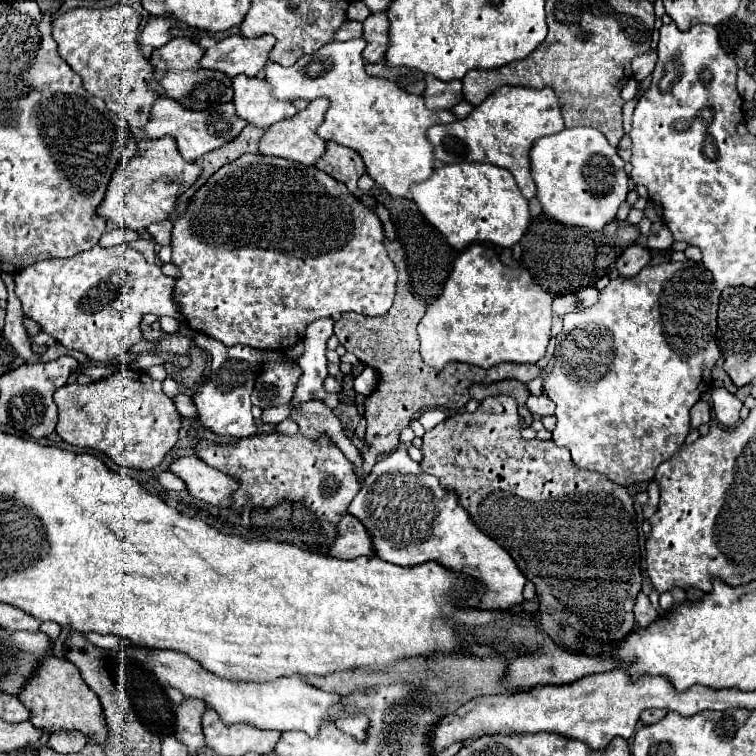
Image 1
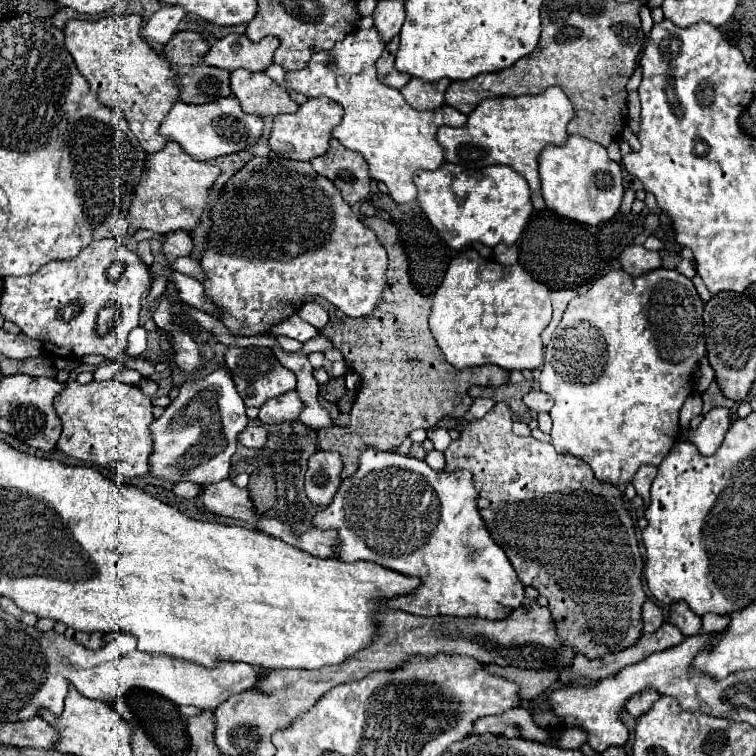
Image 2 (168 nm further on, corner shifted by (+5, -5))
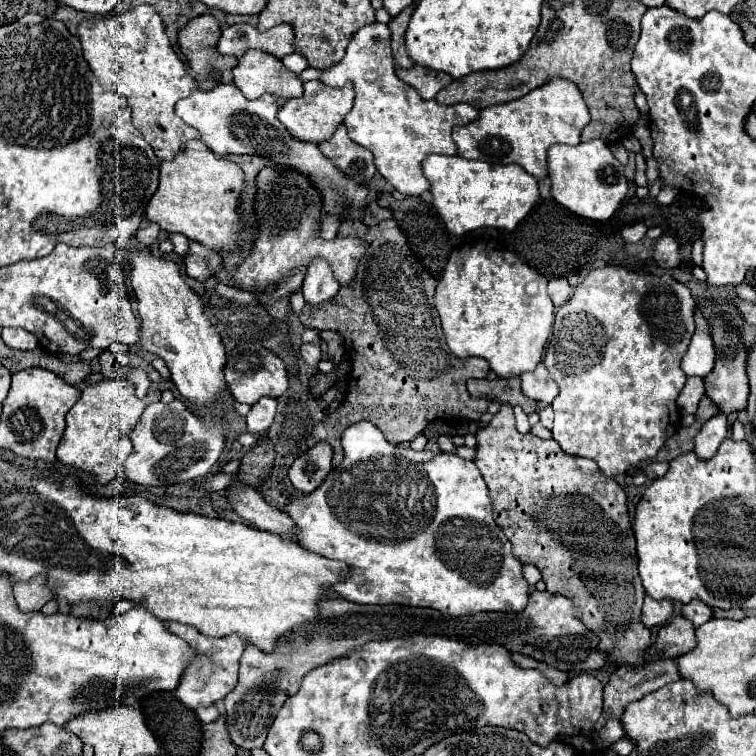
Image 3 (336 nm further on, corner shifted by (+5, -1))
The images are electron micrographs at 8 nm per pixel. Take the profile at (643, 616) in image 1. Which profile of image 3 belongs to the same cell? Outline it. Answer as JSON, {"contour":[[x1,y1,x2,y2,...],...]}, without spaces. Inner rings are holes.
{"contour":[[646,595,644,607,642,607,642,623,648,629,666,623,670,619,670,615,672,615,672,603,670,601,656,601,656,599,650,599,650,595]]}

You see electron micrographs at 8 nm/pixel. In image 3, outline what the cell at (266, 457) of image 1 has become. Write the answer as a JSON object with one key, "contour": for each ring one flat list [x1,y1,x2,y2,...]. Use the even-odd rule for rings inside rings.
{"contour":[[318,443,308,453,301,455,288,470,288,477,294,487,302,493,312,493,332,471,334,449,328,443]]}

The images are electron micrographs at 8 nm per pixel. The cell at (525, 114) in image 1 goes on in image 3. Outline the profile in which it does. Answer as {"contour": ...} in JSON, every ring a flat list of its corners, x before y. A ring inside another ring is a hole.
{"contour":[[550,79,542,87,528,95,502,105,484,107,468,125,452,129,452,139,458,147,458,155,466,159,478,159,488,163,516,163,524,167,532,177,542,181,548,175,546,151,554,143,580,143,580,131,590,121,588,107,580,89,566,79]]}

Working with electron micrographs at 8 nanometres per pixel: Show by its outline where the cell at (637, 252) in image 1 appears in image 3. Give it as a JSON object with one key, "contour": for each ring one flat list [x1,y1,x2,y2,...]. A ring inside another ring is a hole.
{"contour":[[664,235,656,241,654,251,652,251,652,259,658,267,662,269,672,269,680,265,680,255,678,255,678,243,676,239]]}

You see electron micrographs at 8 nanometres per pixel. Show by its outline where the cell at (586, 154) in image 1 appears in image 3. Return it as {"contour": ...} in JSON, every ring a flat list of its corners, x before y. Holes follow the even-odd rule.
{"contour":[[592,139,578,145,550,147,548,177,552,181,552,197,562,207,594,221,610,219,628,191,628,179,624,175,624,167,610,153,608,145,602,143,600,139]]}

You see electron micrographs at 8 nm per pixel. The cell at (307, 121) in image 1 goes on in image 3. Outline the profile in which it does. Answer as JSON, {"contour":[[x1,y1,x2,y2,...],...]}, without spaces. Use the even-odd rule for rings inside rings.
{"contour":[[308,81,304,83,304,95,300,99,290,99,284,103,284,107,278,111,278,121,290,131,290,135,294,135,294,139,318,145,330,139,336,127,344,121,346,113,352,109,352,103,354,103,352,87,334,89,320,81]]}

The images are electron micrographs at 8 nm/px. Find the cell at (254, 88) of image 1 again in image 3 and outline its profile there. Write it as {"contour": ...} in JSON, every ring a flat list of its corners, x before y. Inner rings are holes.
{"contour":[[246,51,234,67,234,85,240,87,246,99,258,99,264,93,276,99,302,97,302,83,298,75,290,73,282,61,262,51]]}

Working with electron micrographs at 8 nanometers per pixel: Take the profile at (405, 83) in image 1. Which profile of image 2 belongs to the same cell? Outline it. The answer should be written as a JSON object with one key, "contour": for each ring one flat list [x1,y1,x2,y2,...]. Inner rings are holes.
{"contour":[[396,35,396,37,390,41,390,45,386,45,384,53,382,53,382,55,378,57,378,61,376,61,378,77,380,77,386,85,396,87,396,89,404,87,404,85,410,81,410,75,402,73,402,71,398,71,398,69,394,67,394,55,396,55,396,51,398,51,398,41,400,41,400,37]]}

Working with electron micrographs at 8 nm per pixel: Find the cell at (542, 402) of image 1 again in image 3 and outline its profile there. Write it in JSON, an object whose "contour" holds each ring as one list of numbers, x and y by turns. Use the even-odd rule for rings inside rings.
{"contour":[[542,363,534,371,522,373,520,377,522,377,522,393,538,403,550,405,554,401,554,397,558,395,558,387,550,379,550,375]]}

